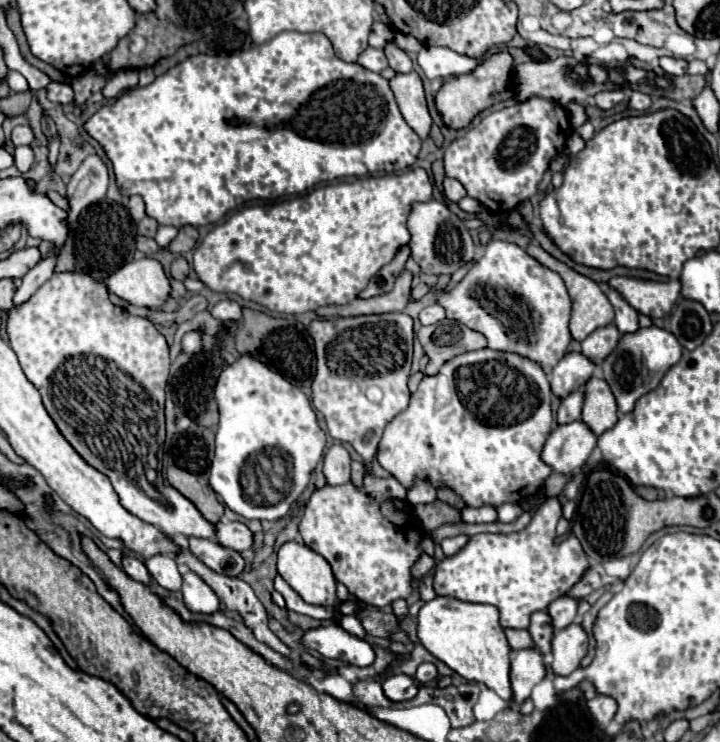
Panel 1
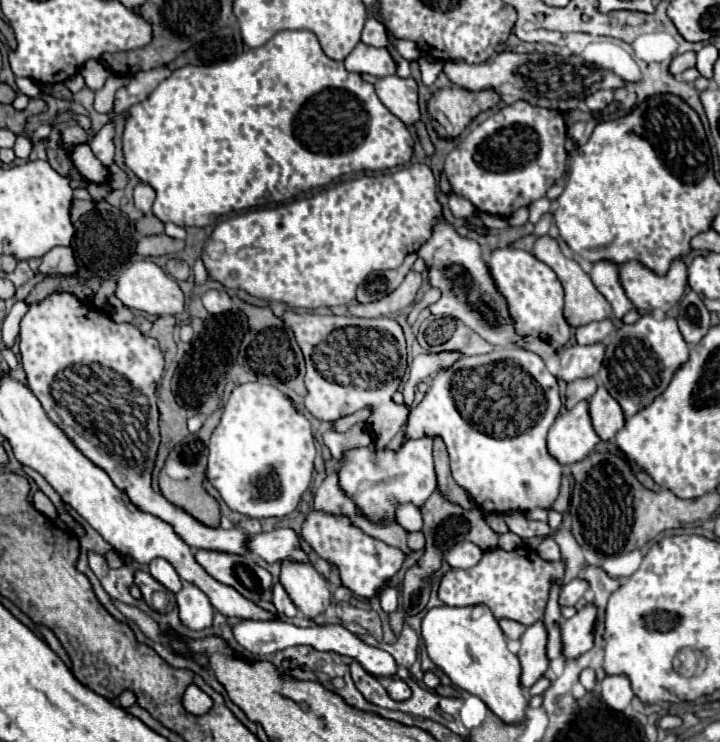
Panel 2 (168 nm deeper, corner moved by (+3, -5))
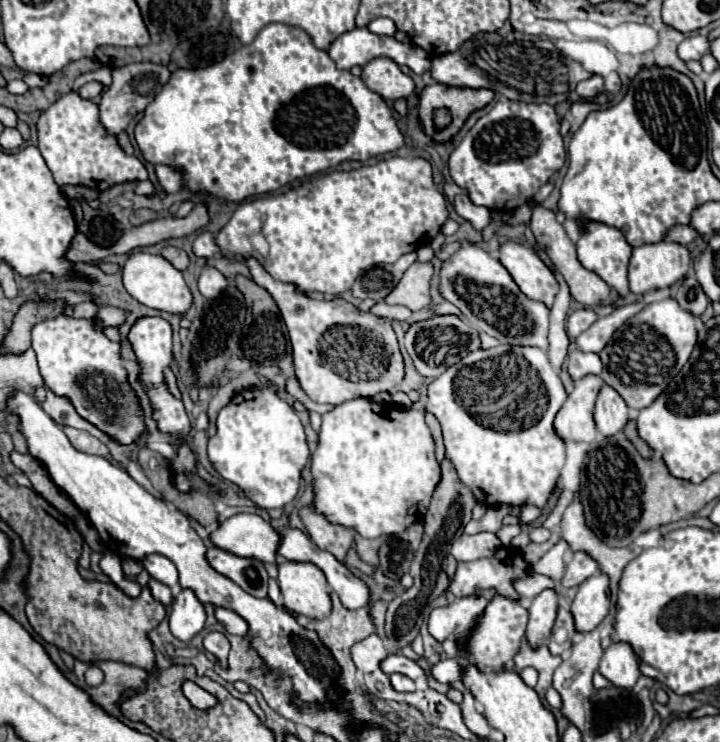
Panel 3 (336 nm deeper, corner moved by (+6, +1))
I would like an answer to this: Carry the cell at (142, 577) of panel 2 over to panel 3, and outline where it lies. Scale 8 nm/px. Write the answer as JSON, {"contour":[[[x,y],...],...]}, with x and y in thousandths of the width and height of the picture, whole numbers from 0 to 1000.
{"contour":[[[208,780],[206,791],[211,794],[211,802],[214,802],[214,807],[217,807],[217,810],[222,810],[225,815],[239,815],[242,805],[239,805],[239,796],[236,796],[236,791],[231,791],[231,788],[225,788],[225,786],[214,783],[214,780]]]}

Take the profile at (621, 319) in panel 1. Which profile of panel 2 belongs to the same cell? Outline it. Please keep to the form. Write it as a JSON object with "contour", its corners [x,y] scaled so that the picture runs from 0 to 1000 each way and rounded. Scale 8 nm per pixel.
{"contour":[[[846,352],[826,354],[824,365],[821,365],[821,376],[824,376],[824,384],[832,389],[832,395],[849,408],[857,430],[865,430],[868,422],[874,422],[879,416],[879,408],[871,403],[865,387],[860,381],[854,354],[846,354]]]}

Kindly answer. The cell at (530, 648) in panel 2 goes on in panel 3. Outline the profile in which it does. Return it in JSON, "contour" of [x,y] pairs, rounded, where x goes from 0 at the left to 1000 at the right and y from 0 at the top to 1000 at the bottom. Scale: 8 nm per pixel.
{"contour":[[[756,794],[739,807],[733,818],[736,837],[733,837],[733,850],[731,850],[739,872],[747,872],[764,856],[772,826],[775,826],[775,813],[778,813],[778,802],[769,794]]]}

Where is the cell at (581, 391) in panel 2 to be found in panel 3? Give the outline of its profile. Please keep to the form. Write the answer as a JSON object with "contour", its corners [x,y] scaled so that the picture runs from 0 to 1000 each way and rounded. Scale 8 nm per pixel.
{"contour":[[[797,470],[792,478],[789,478],[789,500],[792,500],[792,508],[800,513],[811,505],[833,505],[836,503],[836,487],[831,481],[831,476],[808,476],[806,470]]]}

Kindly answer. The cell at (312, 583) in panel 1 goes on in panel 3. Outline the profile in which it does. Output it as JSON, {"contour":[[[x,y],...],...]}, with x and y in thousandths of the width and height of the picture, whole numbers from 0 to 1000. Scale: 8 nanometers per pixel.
{"contour":[[[389,756],[386,786],[394,805],[394,818],[425,829],[428,834],[450,834],[461,821],[450,772],[431,759]]]}

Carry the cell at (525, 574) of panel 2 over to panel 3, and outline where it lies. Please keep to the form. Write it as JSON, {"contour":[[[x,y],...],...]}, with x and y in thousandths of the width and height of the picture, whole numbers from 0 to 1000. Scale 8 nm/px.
{"contour":[[[706,740],[706,748],[697,753],[692,748],[678,753],[664,753],[656,759],[636,759],[633,775],[625,788],[625,799],[631,805],[658,802],[658,791],[664,794],[686,794],[703,805],[719,807],[711,783],[725,778],[733,770],[733,759],[717,740]]]}

